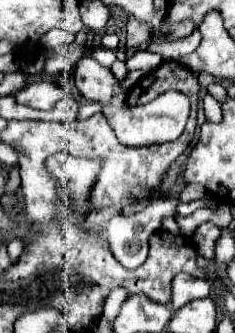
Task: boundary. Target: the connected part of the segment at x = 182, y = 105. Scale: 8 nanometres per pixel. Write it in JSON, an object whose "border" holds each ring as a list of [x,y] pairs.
{"border":[[[82,57],[76,65],[76,77],[74,83],[78,91],[92,101],[98,101],[102,105],[102,113],[108,119],[110,127],[114,129],[116,137],[130,147],[136,145],[150,145],[150,143],[164,143],[164,141],[174,141],[176,137],[182,135],[184,125],[188,121],[190,113],[190,101],[184,93],[180,91],[166,91],[154,101],[142,105],[142,107],[128,107],[126,103],[126,91],[120,85],[120,81],[112,75],[110,69],[102,67],[98,61],[90,57]]]}

